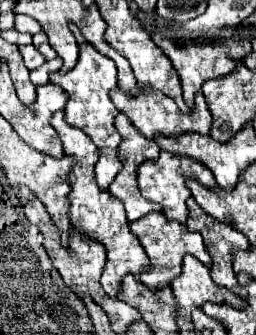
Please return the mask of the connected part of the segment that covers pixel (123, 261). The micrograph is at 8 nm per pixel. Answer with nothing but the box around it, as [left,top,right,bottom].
[51,112,151,298]

